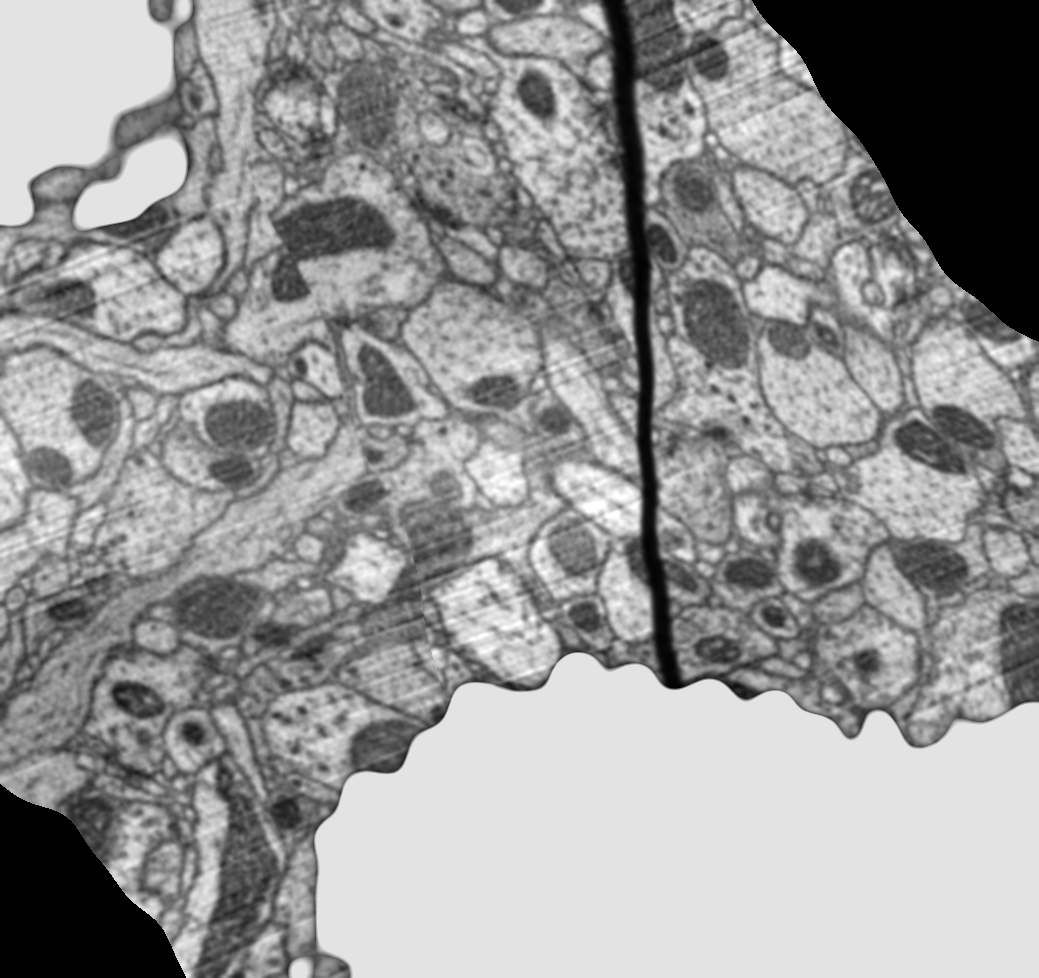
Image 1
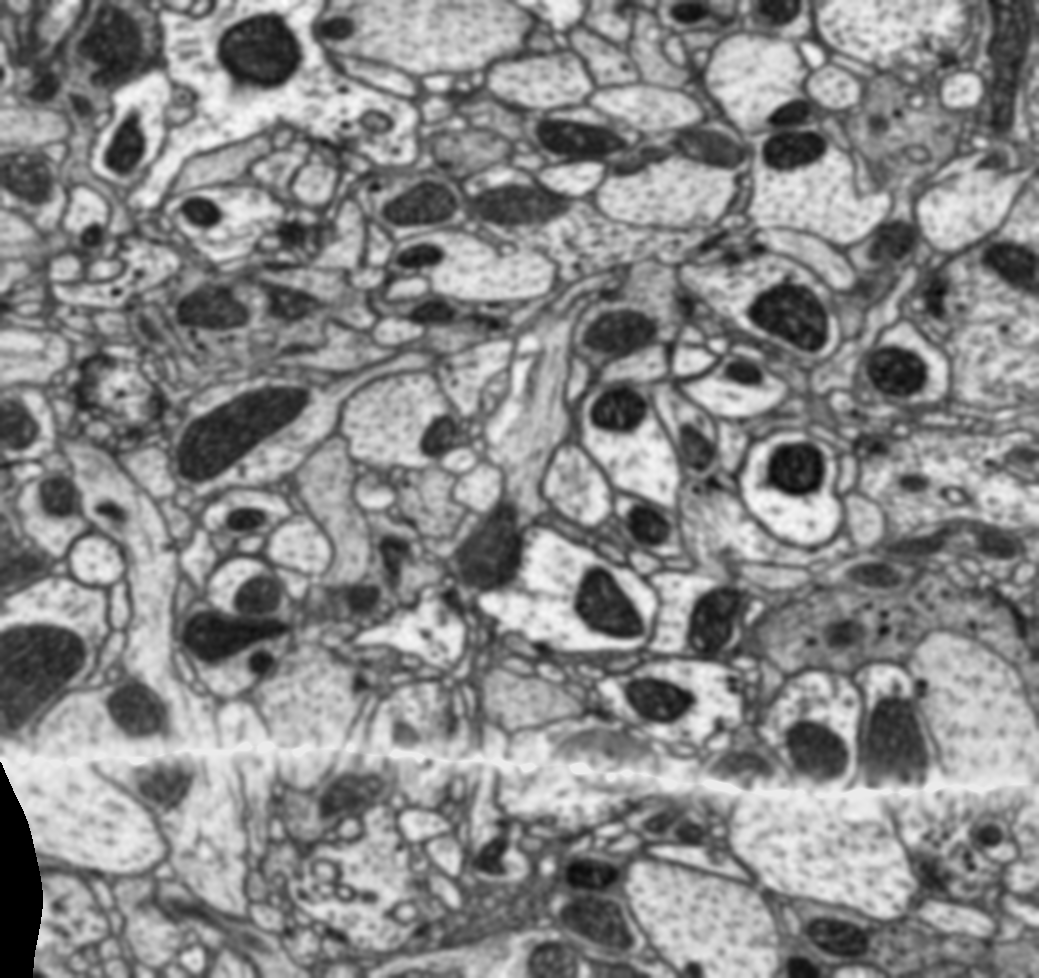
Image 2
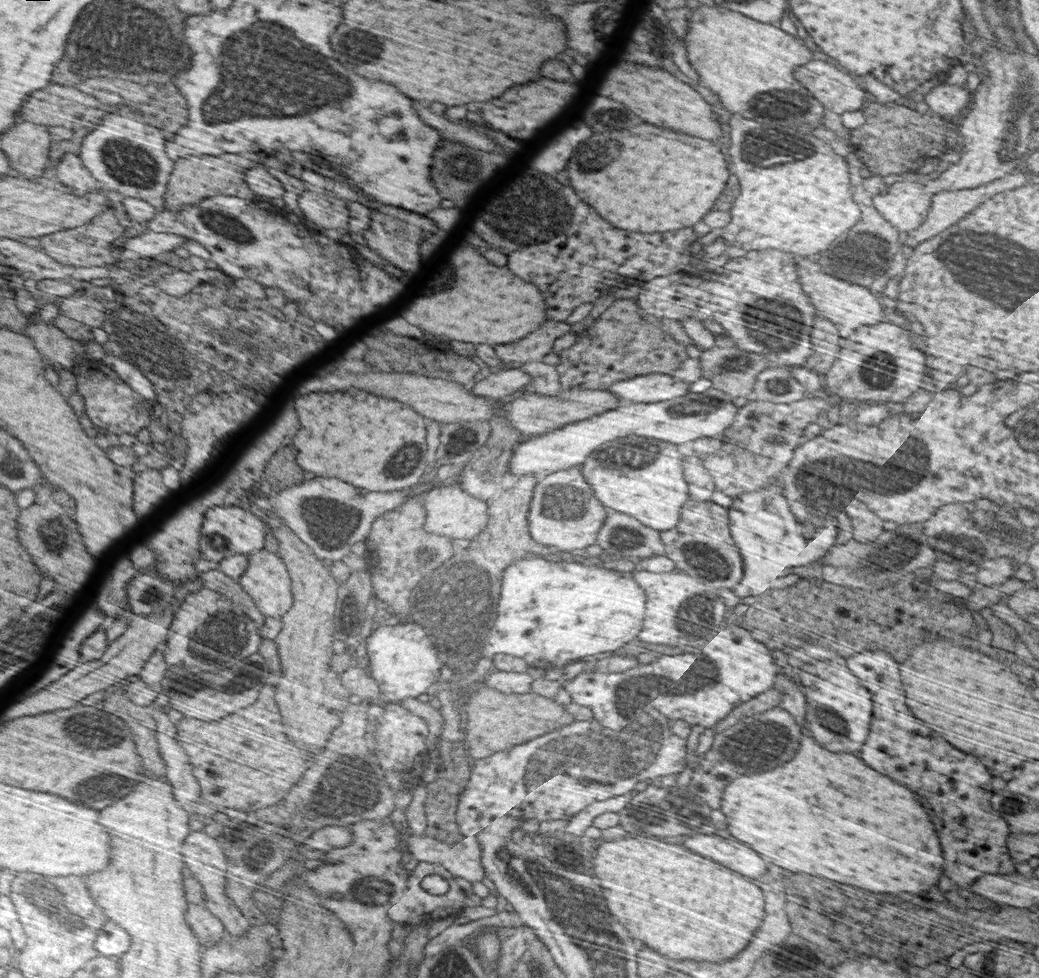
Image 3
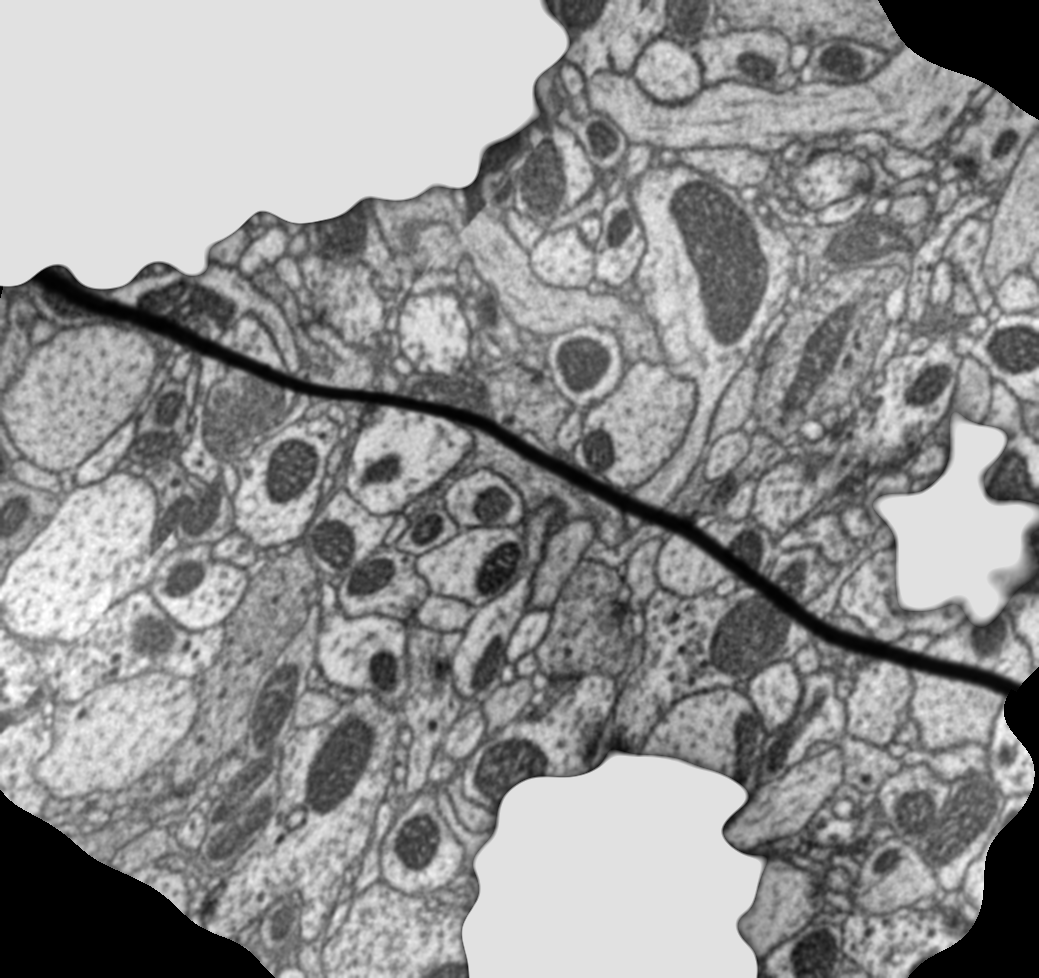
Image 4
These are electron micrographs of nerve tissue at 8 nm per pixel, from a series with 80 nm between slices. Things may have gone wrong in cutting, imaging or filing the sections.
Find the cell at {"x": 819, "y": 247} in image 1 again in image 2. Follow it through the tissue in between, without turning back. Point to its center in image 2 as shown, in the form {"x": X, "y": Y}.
{"x": 610, "y": 67}

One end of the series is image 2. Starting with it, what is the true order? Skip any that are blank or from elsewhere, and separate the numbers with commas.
2, 4, 3, 1

